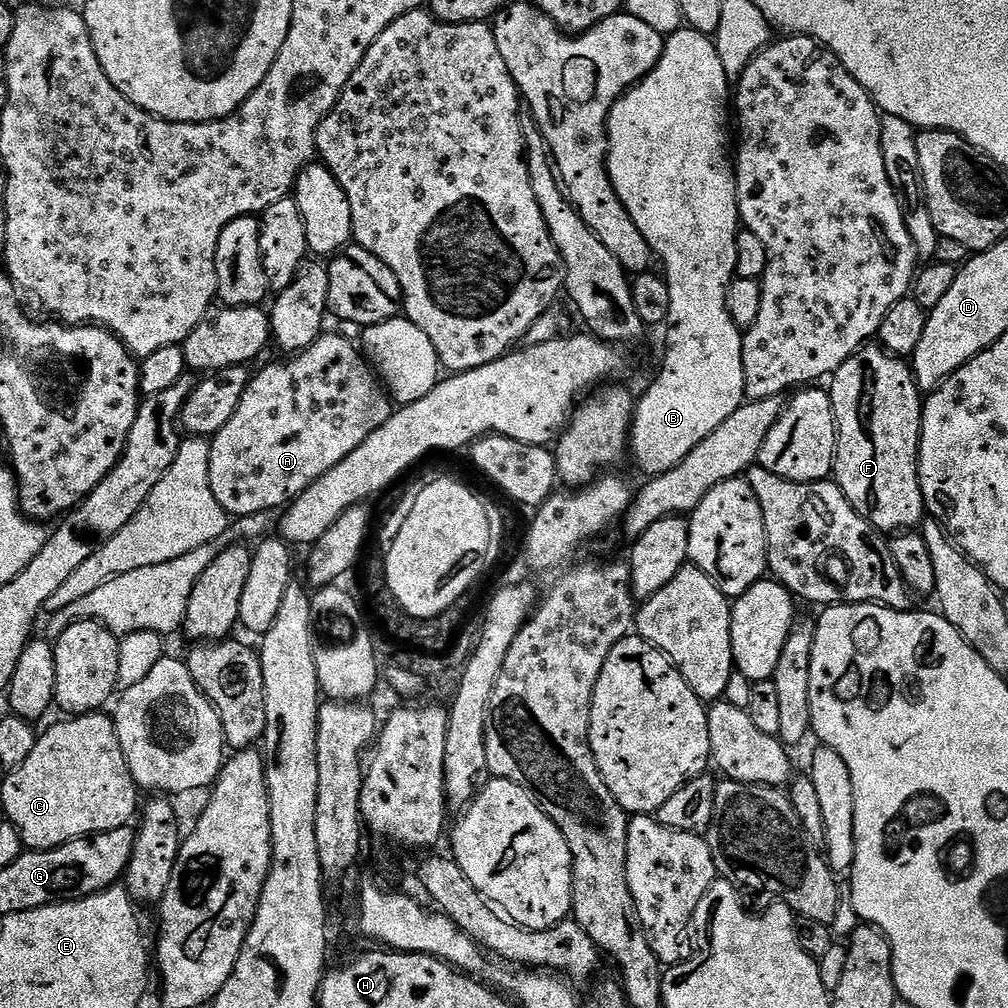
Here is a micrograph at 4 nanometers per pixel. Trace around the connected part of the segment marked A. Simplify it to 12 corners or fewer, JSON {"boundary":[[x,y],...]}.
{"boundary":[[322,334],[249,379],[210,440],[232,518],[276,512],[394,411]]}

